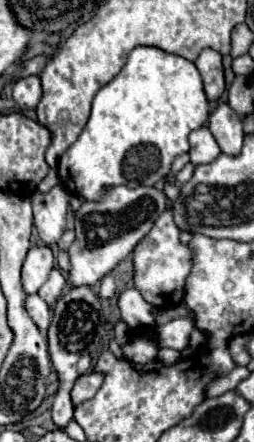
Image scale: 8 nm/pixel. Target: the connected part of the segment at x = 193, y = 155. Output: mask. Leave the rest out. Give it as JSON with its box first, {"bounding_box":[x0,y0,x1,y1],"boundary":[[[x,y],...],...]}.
{"bounding_box":[190,125,220,165],"boundary":[[[204,125],[196,131],[190,133],[190,161],[194,165],[202,165],[202,163],[210,163],[220,155],[220,147],[214,139],[214,135],[210,133],[210,129]]]}

